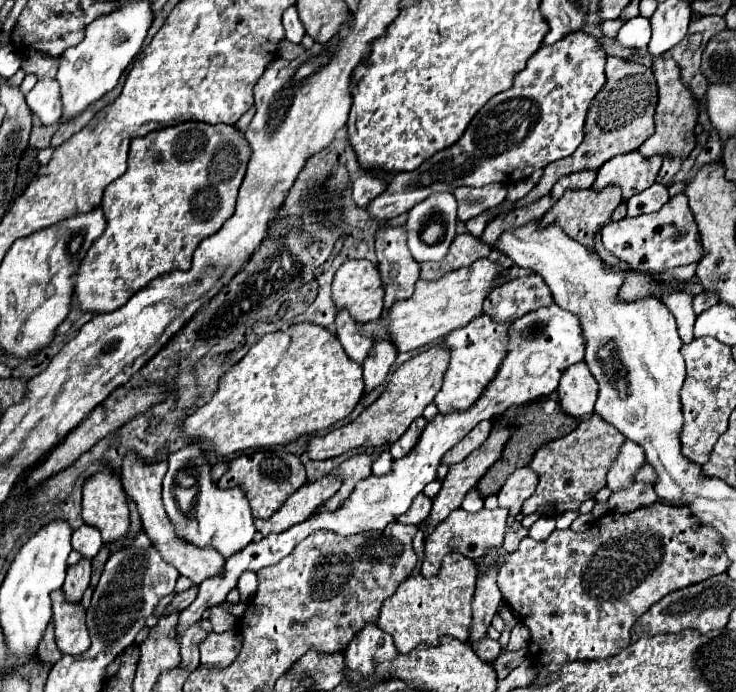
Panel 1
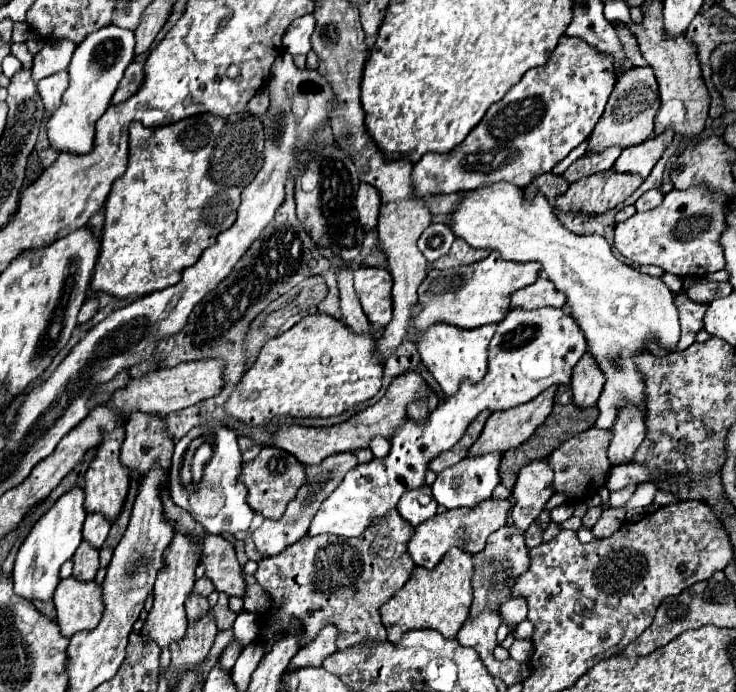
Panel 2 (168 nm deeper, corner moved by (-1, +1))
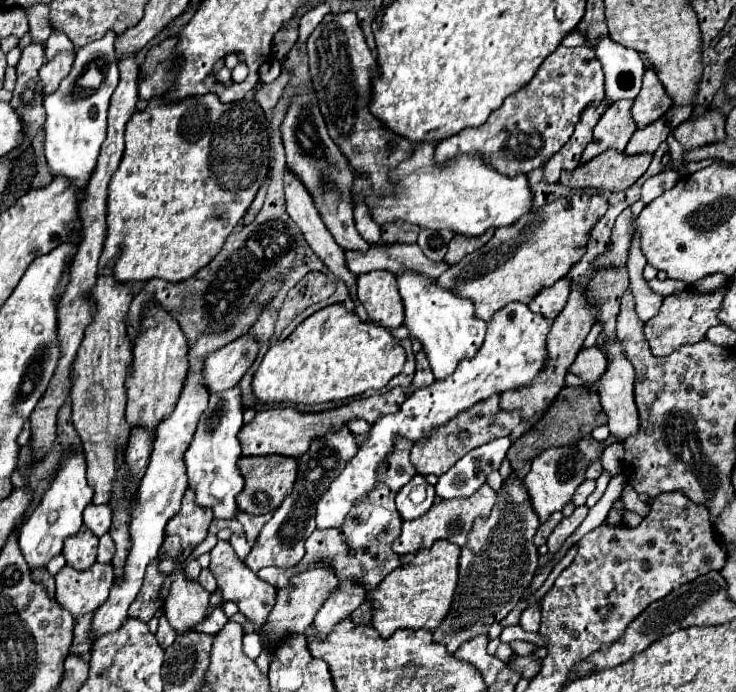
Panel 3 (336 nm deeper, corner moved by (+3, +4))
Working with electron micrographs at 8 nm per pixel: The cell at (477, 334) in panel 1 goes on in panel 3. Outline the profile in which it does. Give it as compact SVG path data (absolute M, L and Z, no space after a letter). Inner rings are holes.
M412 271L398 277L398 289L404 301L404 325L410 331L410 339L416 339L422 345L436 379L450 377L462 359L470 359L478 353L486 335L486 323L474 319L472 301L456 297L452 291L434 285L432 279Z

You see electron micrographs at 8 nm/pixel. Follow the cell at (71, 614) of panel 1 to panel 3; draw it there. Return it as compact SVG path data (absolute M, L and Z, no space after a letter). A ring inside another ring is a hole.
M94 563L86 571L76 571L66 565L56 575L56 601L58 601L58 605L62 605L62 609L70 611L72 617L92 613L106 601L108 591L110 591L110 581L114 581L114 569L110 563Z

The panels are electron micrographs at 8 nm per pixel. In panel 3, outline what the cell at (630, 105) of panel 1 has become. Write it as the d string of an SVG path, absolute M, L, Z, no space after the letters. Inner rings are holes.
M646 69L644 79L642 79L642 89L630 107L630 115L636 123L636 127L642 129L642 127L654 123L670 109L670 105L672 105L672 101L666 95L654 69Z

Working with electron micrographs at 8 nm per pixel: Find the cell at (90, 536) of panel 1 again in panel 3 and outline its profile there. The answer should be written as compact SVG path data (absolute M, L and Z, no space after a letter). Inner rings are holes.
M88 505L84 509L84 525L96 535L102 537L112 527L112 507L110 505Z

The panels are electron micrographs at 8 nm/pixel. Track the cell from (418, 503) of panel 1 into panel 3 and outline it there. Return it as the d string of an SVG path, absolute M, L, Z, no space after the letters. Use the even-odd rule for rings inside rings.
M416 475L396 495L396 507L402 519L418 519L434 505L434 486L427 483L422 475Z

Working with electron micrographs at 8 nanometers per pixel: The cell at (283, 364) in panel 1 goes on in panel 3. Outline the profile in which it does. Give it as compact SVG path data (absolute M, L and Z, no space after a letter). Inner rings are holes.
M328 305L302 321L284 341L270 345L252 377L252 393L260 403L318 405L346 401L370 389L382 389L402 371L406 353L388 329L362 323L342 305Z

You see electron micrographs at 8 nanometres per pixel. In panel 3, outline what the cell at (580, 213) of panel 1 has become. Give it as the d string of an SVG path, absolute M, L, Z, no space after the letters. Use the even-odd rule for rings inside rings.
M606 151L592 161L578 165L574 171L562 171L560 185L572 189L598 189L598 191L626 191L648 169L652 155L626 157L618 151Z

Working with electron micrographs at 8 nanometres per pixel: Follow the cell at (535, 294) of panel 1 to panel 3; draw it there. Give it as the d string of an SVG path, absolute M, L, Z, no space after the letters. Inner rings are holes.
M558 279L554 285L540 289L538 295L528 303L528 307L534 313L556 319L558 313L564 309L564 305L568 301L568 295L570 295L570 281L568 279Z

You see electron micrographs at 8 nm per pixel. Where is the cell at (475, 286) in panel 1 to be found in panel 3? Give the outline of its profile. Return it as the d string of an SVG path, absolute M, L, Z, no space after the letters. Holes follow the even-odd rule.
M576 193L568 199L558 199L538 211L530 211L526 219L516 221L506 229L498 229L494 237L478 251L466 255L460 263L450 265L436 285L454 291L458 297L474 303L474 317L490 321L498 309L512 301L528 303L538 289L552 285L582 257L586 233L606 213L608 201L604 195Z

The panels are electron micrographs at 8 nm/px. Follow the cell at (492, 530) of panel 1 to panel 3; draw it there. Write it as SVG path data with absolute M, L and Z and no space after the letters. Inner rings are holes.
M482 485L482 489L478 489L478 493L474 493L472 497L466 497L466 499L454 499L454 501L434 503L434 509L430 509L420 519L404 521L402 523L402 533L394 541L392 549L398 555L406 555L406 553L412 553L414 555L420 549L432 547L438 539L446 539L450 543L456 543L458 547L464 547L474 521L478 517L488 517L490 511L492 511L492 507L494 507L494 503L496 503L496 493L490 489L490 485Z

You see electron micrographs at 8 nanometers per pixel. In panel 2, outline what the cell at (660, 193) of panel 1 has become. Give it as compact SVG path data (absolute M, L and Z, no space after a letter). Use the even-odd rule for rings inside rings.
M648 190L648 192L644 192L638 200L636 200L636 210L638 212L644 212L644 210L652 210L652 208L656 208L658 204L662 202L662 192L660 190Z

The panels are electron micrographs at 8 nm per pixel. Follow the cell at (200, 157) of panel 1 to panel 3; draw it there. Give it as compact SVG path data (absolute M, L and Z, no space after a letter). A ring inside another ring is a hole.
M206 93L202 97L196 99L186 99L186 101L162 101L162 99L150 99L148 105L144 109L138 109L130 121L126 123L126 149L124 149L124 157L120 161L118 171L114 173L110 187L108 187L108 235L104 241L104 249L98 261L98 271L102 273L104 267L108 265L108 261L114 261L112 267L112 277L120 283L128 283L128 281L148 281L148 279L164 279L170 283L178 283L186 277L192 277L198 269L202 269L204 265L208 265L212 261L212 257L222 249L226 237L232 233L232 229L242 221L242 217L246 215L250 203L254 201L262 181L266 179L268 173L268 165L270 165L270 139L268 139L268 125L264 119L264 111L262 107L254 101L254 109L252 105L242 99L236 103L220 103L220 99L214 93Z

